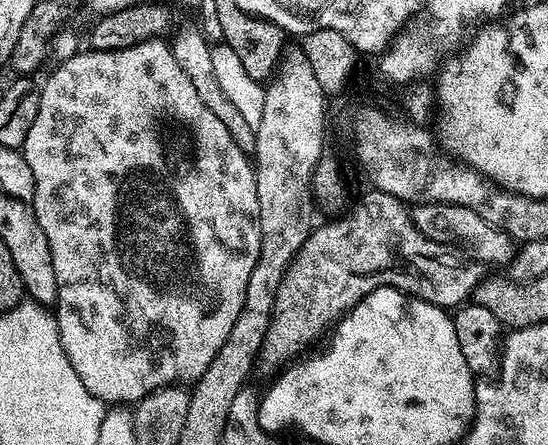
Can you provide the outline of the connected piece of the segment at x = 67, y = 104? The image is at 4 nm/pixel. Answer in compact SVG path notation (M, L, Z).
M150 37L133 47L124 48L122 51L96 51L88 54L78 53L73 58L64 60L50 73L49 80L40 84L39 113L35 113L35 122L31 124L31 129L27 133L23 154L27 165L31 165L31 173L35 181L33 208L37 224L39 229L43 229L43 237L47 237L47 245L51 245L51 265L55 265L55 281L57 282L55 318L63 345L63 353L67 353L67 357L71 361L71 369L75 369L75 373L79 373L79 381L83 381L83 385L87 385L87 393L99 397L106 405L136 405L155 389L170 385L189 385L201 379L203 373L207 373L207 365L211 365L211 361L215 361L215 353L219 353L219 349L223 349L227 337L231 334L235 320L239 317L239 309L243 309L243 297L247 293L247 281L251 278L251 269L255 269L255 261L259 261L261 234L259 233L259 197L255 189L255 167L250 156L239 149L223 122L211 113L211 109L207 109L207 106L203 105L202 99L195 93L195 88L191 85L191 80L179 67L179 63L175 61L168 42L160 43L156 37Z

